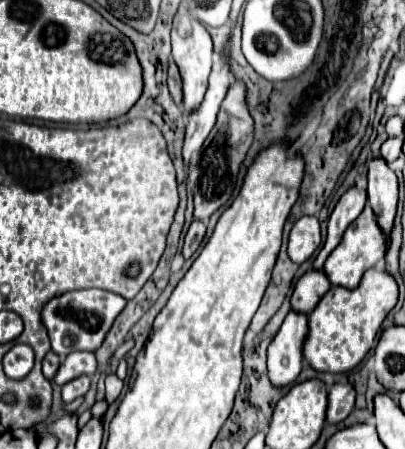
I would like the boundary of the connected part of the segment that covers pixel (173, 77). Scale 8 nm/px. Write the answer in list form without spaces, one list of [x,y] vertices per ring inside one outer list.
[[[170,60],[170,66],[168,66],[168,88],[170,88],[170,94],[174,98],[174,102],[180,106],[182,102],[182,86],[180,86],[180,74],[178,74],[178,66]]]

